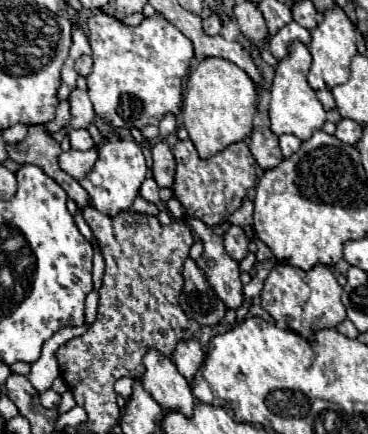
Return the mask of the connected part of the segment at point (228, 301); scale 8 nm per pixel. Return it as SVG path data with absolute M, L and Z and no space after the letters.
M178 199L168 201L168 211L174 219L184 219L204 243L204 253L200 255L196 263L206 273L210 285L214 287L218 297L224 301L224 305L230 309L240 307L242 305L242 283L240 283L238 261L232 259L224 251L222 237L212 233L212 229L206 227L200 219L186 217L186 209L180 205Z

